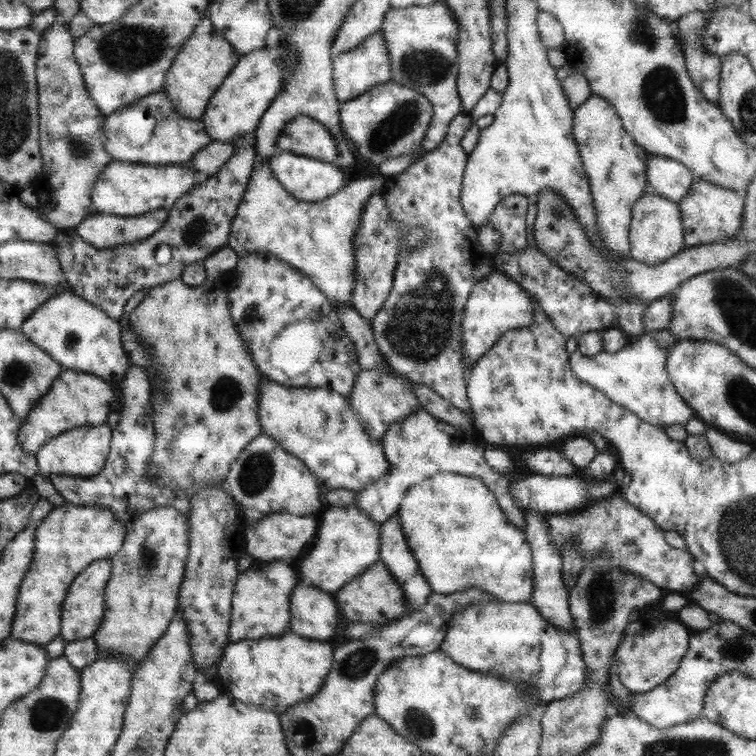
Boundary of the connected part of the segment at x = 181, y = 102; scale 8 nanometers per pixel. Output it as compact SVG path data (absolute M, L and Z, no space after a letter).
M208 14L195 26L195 31L184 42L182 48L178 51L174 62L166 73L166 78L163 84L163 90L175 109L186 118L198 120L205 113L206 105L209 103L210 97L218 90L218 87L224 82L228 73L233 69L233 66L239 59L239 54L235 48L218 32L209 19Z

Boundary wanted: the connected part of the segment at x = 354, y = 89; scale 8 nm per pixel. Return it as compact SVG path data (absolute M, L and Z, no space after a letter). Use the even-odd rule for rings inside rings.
M381 31L368 36L355 49L340 53L333 59L333 83L340 103L356 98L373 86L387 83L390 80L389 50Z

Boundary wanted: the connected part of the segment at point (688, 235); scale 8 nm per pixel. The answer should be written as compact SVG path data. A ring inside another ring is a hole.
M695 180L688 195L678 202L684 228L684 244L688 249L702 244L728 242L738 235L742 227L741 213L744 212L742 194L718 187L704 180Z

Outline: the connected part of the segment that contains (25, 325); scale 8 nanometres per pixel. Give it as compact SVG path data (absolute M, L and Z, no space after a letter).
M71 291L46 300L22 323L20 329L62 368L122 384L130 362L121 343L121 324Z

